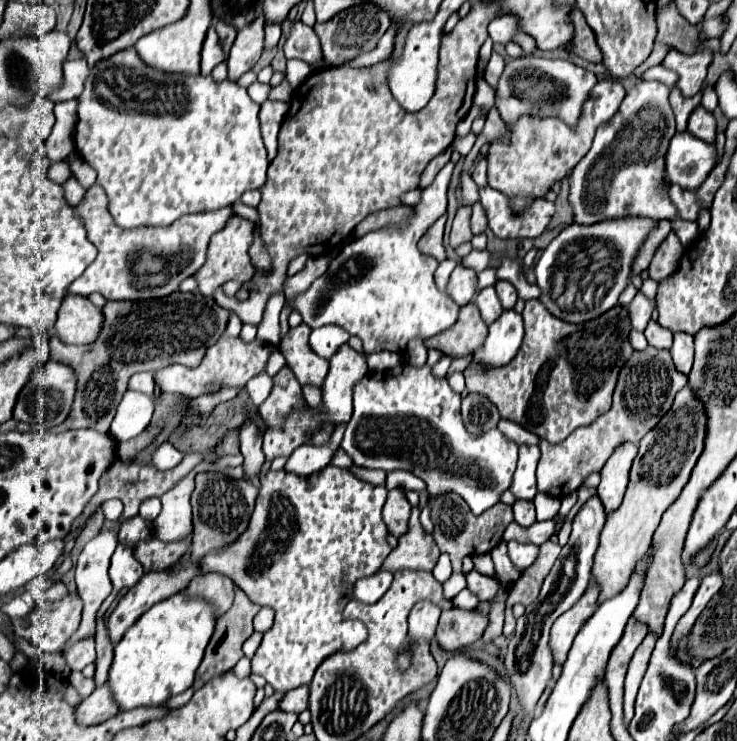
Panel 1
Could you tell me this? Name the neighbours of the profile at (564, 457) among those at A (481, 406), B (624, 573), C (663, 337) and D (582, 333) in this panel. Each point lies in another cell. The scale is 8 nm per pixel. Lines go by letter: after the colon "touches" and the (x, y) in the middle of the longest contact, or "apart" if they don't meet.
A: apart
B: touches (663, 416)
C: touches (657, 348)
D: touches (598, 415)

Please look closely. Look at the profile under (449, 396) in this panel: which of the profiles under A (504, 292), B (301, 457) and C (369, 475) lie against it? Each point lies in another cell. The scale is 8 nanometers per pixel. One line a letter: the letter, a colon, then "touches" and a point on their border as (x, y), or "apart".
A: apart
B: touches (343, 434)
C: touches (369, 468)

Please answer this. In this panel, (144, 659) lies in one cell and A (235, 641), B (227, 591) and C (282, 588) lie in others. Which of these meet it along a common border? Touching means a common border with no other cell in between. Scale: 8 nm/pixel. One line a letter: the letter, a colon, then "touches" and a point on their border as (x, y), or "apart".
A: touches (204, 651)
B: touches (205, 599)
C: touches (143, 612)

